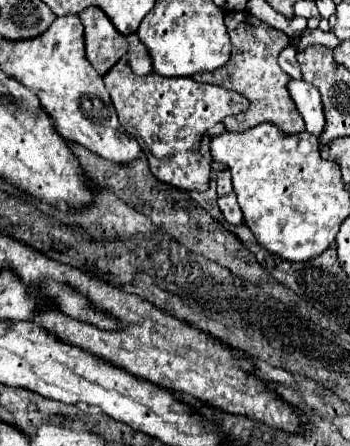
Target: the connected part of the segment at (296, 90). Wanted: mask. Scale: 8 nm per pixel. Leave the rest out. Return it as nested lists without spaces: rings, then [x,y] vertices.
[[[289,81],[287,87],[291,99],[297,105],[297,111],[301,113],[303,121],[305,121],[305,129],[311,135],[319,135],[325,127],[325,117],[323,117],[323,105],[321,105],[321,95],[319,91],[305,81]]]

